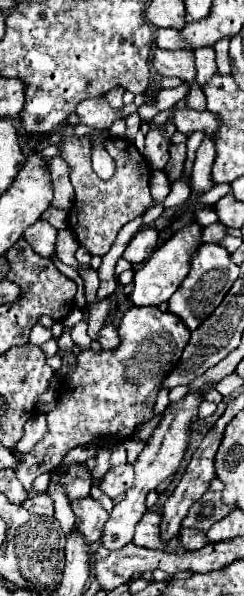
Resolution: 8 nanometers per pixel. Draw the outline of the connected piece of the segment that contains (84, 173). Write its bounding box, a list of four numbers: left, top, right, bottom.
[59,130,153,256]

